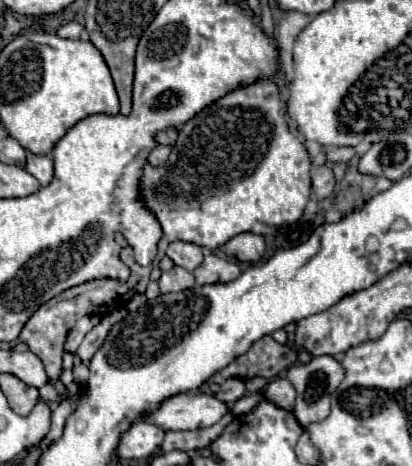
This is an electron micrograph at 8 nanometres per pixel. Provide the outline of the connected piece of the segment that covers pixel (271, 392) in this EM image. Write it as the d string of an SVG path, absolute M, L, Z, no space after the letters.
M269 382L265 396L271 402L277 402L277 406L285 406L285 408L293 408L293 398L295 398L295 390L293 386L289 386L289 382Z

